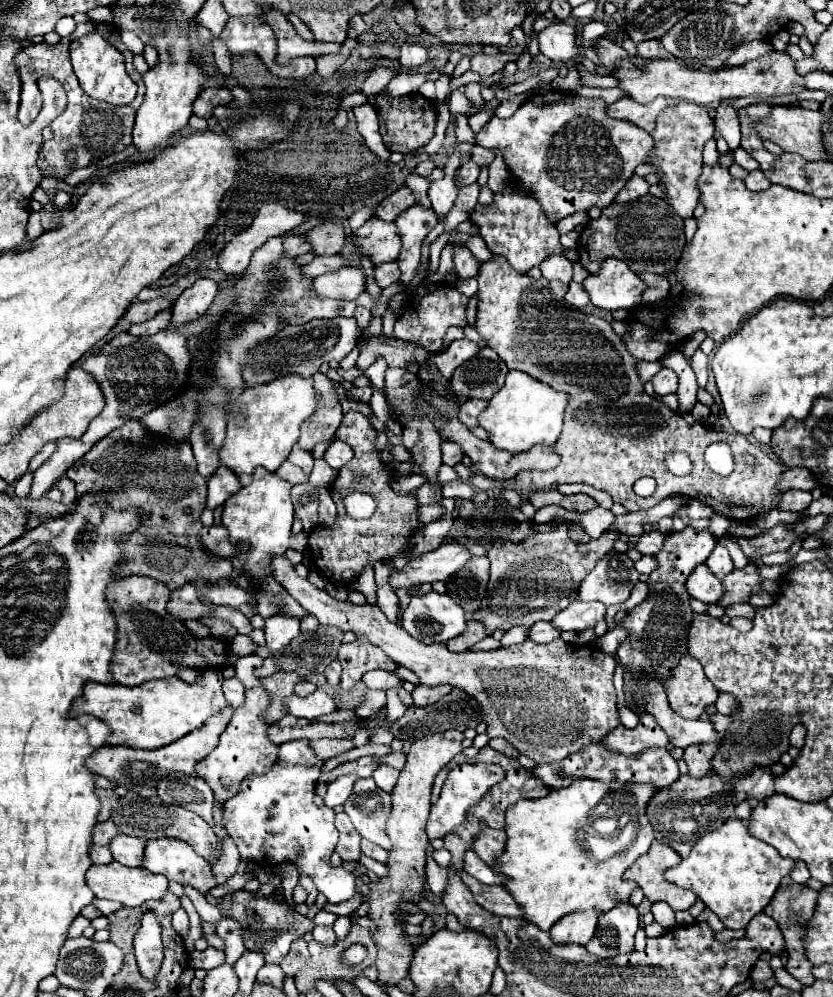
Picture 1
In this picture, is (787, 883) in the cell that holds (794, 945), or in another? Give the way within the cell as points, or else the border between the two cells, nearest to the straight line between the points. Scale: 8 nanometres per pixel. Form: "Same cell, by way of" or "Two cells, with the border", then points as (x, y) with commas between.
Same cell, by way of (783, 914)

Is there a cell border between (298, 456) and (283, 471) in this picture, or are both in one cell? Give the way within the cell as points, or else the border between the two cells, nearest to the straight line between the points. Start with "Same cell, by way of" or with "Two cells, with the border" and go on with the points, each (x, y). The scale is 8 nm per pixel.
Two cells, with the border (287, 460), (293, 463), (293, 465), (299, 466), (303, 470), (303, 473), (306, 476), (308, 476)

